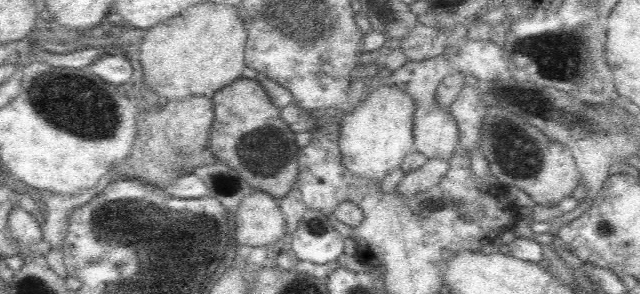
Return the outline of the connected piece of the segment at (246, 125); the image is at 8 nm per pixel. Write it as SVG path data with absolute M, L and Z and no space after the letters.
M239 77L216 91L212 100L214 117L209 131L209 148L215 158L238 171L241 179L253 190L267 193L278 201L285 198L297 180L299 167L297 153L300 148L296 145L295 133L281 120L279 109L273 105L263 86L256 79Z

